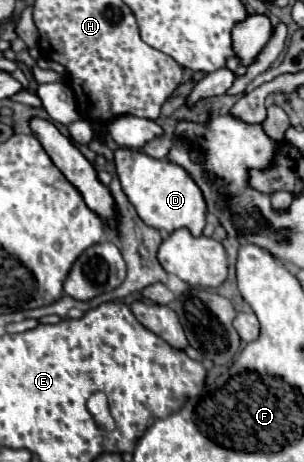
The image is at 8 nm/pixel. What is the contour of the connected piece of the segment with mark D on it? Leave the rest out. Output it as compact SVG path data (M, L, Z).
M117 149L115 151L115 167L123 187L123 193L129 197L131 205L143 217L143 223L173 233L175 229L189 229L193 237L199 237L205 227L205 199L187 171L175 163L147 157L137 149Z

